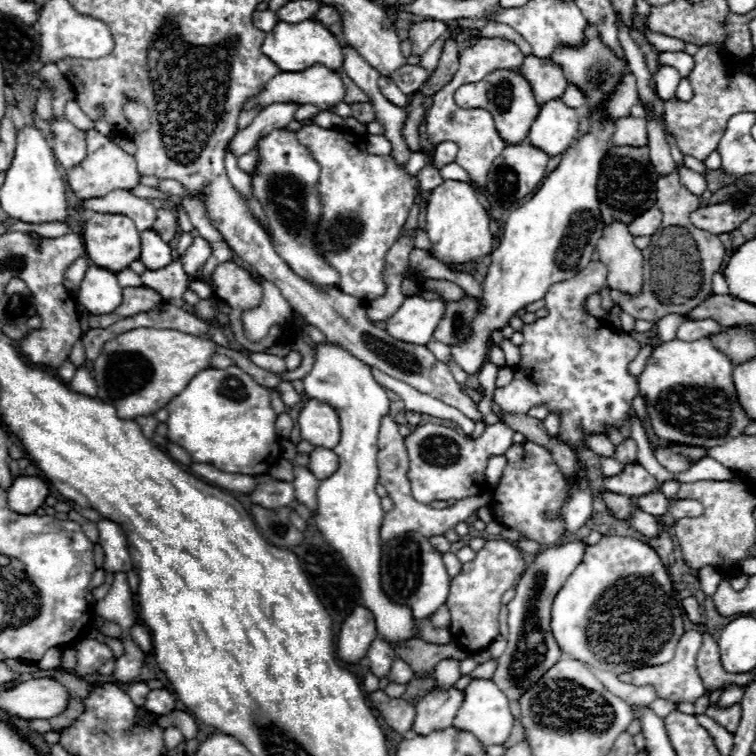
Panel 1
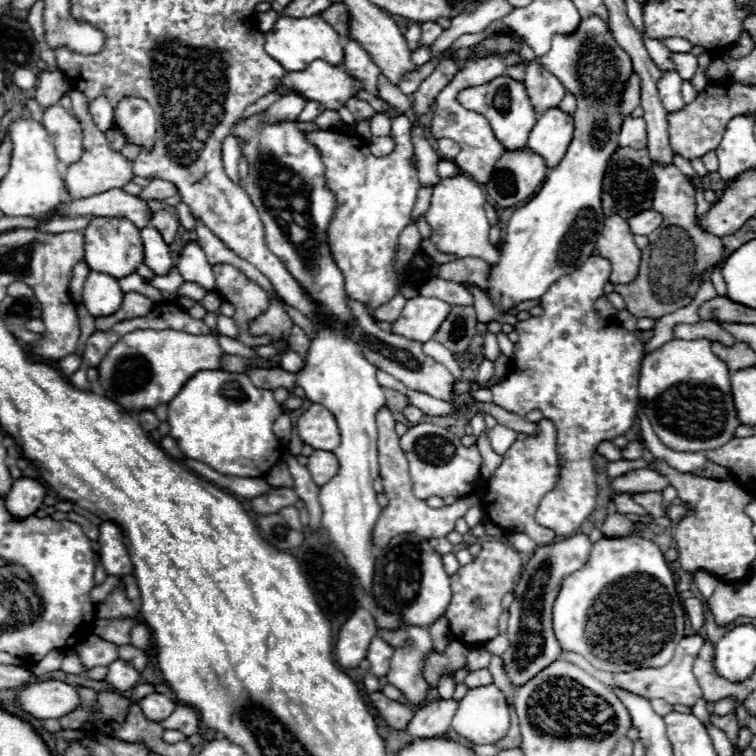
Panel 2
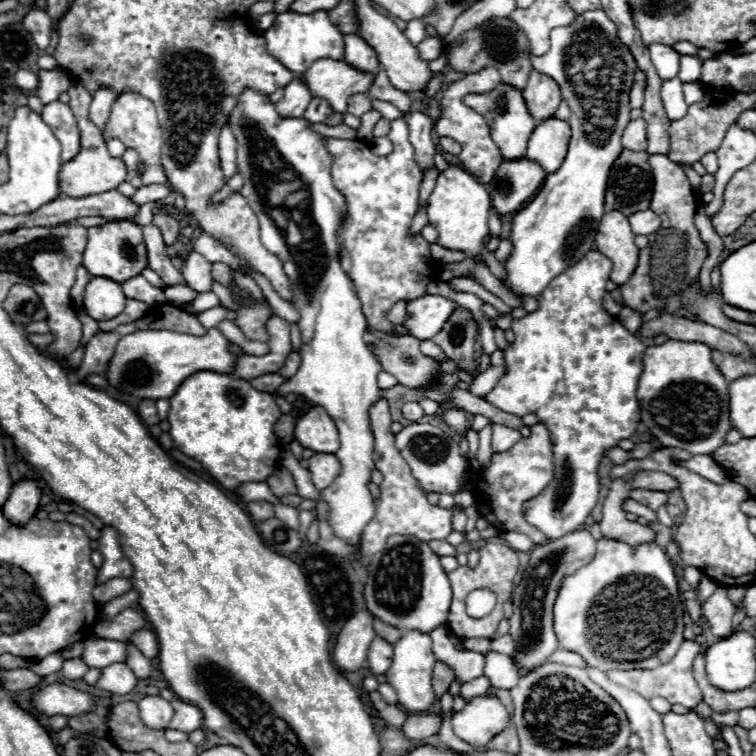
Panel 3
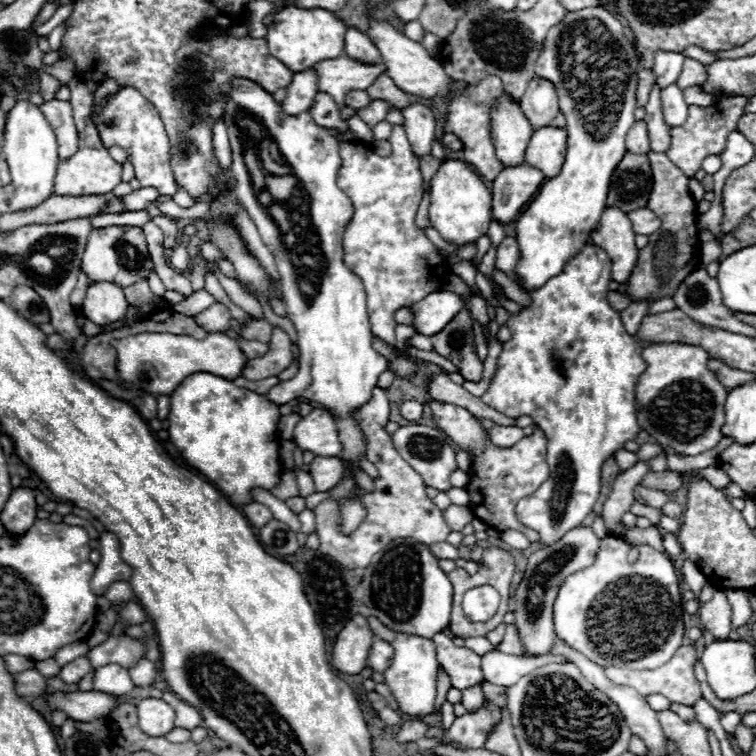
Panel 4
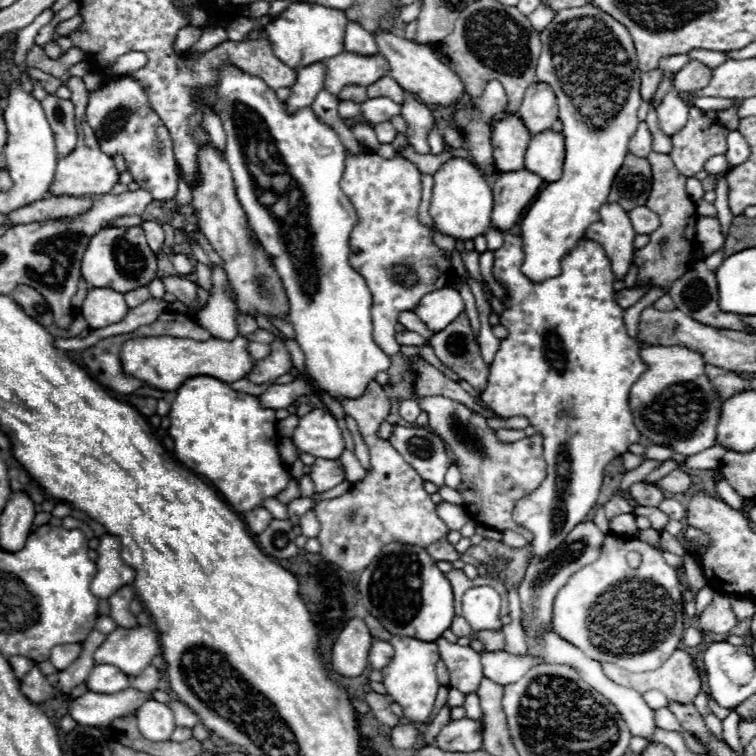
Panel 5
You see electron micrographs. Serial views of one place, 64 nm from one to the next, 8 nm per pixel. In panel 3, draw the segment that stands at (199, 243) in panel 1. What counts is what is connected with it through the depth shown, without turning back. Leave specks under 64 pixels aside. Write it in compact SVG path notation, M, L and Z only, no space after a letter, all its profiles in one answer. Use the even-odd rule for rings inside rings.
M190 252L184 266L182 266L182 276L188 282L190 288L196 292L208 292L212 286L212 264L198 252Z

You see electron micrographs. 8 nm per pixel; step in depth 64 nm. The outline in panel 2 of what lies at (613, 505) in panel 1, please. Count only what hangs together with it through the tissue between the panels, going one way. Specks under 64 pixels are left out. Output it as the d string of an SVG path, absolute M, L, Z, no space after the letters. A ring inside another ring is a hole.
M620 494L620 496L616 496L616 508L618 508L620 514L646 516L646 510L644 510L640 504L636 504L636 502L630 498L630 494Z

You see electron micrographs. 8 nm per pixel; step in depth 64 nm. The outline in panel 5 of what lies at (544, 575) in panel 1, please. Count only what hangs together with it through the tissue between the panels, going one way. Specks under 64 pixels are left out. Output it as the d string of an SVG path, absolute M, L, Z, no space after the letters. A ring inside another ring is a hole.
M594 520L582 522L578 524L568 536L566 542L562 546L558 546L558 550L554 550L554 554L548 554L542 562L534 560L528 564L526 576L522 580L522 584L518 586L518 594L520 594L520 602L522 602L522 620L526 622L534 622L534 626L538 626L538 630L550 626L552 622L552 602L556 592L566 584L566 580L580 570L582 566L594 562L602 550L602 542L604 542L604 532L594 524Z

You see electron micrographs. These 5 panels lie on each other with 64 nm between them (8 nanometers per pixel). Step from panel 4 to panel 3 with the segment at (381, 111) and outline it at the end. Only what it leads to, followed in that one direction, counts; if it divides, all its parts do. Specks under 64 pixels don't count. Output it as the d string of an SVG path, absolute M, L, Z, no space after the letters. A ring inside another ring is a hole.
M370 110L370 112L366 112L366 114L362 114L360 116L362 118L362 128L358 130L358 138L366 138L366 134L370 136L372 134L372 128L374 128L374 124L382 118L382 114L378 112L378 110Z

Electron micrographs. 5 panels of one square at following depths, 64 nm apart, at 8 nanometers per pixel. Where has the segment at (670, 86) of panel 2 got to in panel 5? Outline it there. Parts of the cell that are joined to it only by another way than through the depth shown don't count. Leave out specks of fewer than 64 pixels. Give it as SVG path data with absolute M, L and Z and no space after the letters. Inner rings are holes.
M674 88L664 96L656 112L658 112L658 126L666 136L674 136L686 126L688 106L678 98L678 94L674 94Z

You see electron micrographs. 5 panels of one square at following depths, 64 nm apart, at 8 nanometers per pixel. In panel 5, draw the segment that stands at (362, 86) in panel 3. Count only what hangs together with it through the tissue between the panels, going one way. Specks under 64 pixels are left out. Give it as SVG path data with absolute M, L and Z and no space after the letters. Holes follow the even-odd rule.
M346 50L334 58L328 58L326 66L328 66L328 76L326 76L324 88L334 96L338 96L346 84L370 86L378 78L390 72L388 60L382 54L364 56L364 54L346 52Z

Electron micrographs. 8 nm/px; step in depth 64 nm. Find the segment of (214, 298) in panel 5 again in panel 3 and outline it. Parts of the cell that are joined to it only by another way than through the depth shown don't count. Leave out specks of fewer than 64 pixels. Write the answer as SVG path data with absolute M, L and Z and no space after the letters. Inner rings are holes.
M214 306L206 312L200 312L198 316L198 322L202 322L202 326L208 330L208 328L218 328L218 324L222 320L226 320L226 308L224 306Z

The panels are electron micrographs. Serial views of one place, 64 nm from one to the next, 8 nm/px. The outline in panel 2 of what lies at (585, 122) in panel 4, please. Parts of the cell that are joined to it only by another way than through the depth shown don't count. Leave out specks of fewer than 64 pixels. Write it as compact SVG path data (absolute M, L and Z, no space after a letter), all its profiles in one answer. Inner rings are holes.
M600 16L580 20L574 34L556 34L550 52L542 58L534 56L525 42L521 43L520 54L552 72L564 90L578 98L578 106L572 114L574 136L566 156L548 172L540 192L508 220L504 248L498 266L492 268L488 290L492 304L500 312L506 312L522 300L538 300L556 278L570 274L596 252L596 236L604 222L602 180L608 160L620 148L618 134L624 124L624 114L618 104L634 72L630 56L618 46L608 22Z

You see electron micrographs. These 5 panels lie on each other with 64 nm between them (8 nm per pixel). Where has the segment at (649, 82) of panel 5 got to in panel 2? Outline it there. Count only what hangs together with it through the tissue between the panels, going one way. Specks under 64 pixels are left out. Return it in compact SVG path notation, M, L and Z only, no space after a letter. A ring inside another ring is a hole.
M632 74L628 80L628 86L624 90L624 98L622 98L622 114L630 114L634 108L640 106L640 76Z

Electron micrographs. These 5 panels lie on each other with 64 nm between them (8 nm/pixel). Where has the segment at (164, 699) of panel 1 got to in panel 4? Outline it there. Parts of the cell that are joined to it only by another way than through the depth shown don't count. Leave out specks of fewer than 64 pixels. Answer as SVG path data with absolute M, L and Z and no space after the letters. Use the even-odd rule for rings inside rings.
M158 698L138 702L138 726L148 736L166 736L174 728L174 710Z

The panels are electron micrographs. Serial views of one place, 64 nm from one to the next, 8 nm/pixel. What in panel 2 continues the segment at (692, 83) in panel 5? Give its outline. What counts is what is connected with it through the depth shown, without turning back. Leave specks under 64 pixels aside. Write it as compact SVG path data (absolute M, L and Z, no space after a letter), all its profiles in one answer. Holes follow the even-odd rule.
M676 52L676 54L672 54L672 60L674 60L676 70L682 80L690 80L698 70L698 60L692 54L678 54Z

